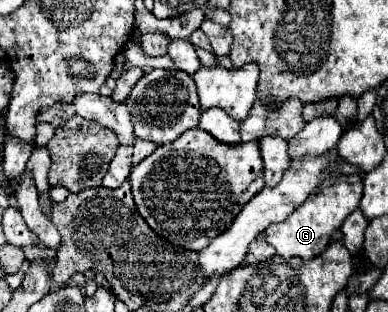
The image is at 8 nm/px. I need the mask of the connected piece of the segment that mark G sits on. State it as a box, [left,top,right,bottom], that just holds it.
[265,175,363,259]

